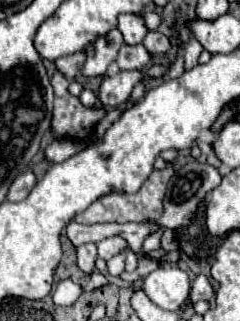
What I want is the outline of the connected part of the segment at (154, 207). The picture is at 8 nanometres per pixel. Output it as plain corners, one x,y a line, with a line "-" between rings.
166,163
164,169
154,169
148,177
148,181
140,187
140,191
136,193
122,193
122,191
110,191
106,195
102,195
100,199
96,199
86,211
78,213
74,217
74,221
78,223
86,223
86,225
92,225
92,223
156,223
162,213
164,213
164,193
166,193
166,187
168,187
168,181
170,177
174,175
174,163

